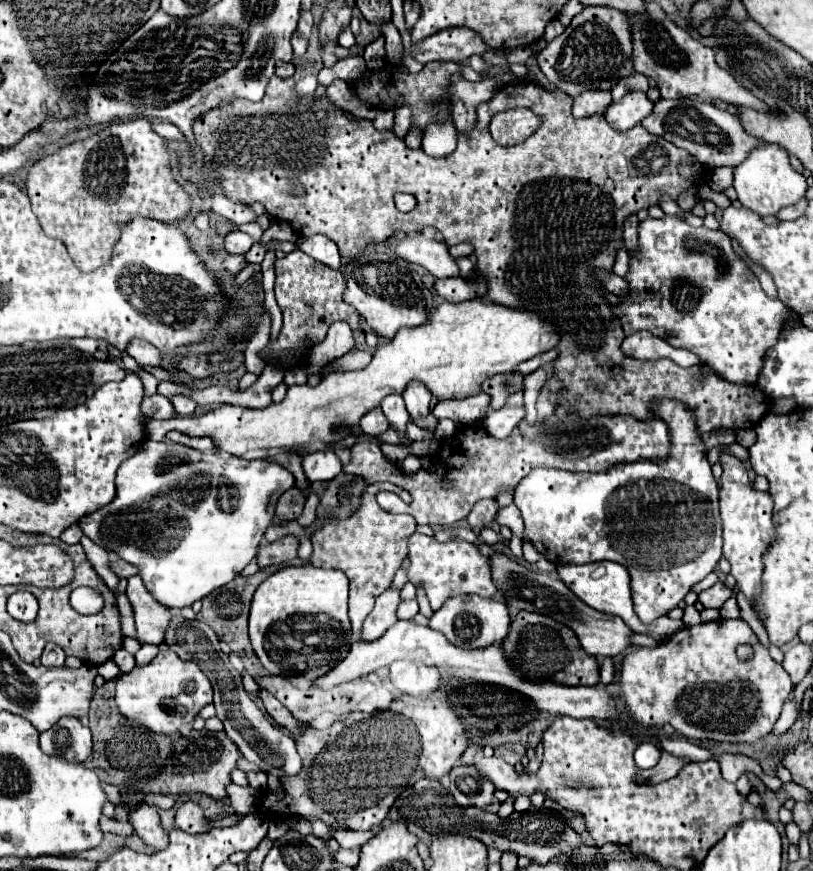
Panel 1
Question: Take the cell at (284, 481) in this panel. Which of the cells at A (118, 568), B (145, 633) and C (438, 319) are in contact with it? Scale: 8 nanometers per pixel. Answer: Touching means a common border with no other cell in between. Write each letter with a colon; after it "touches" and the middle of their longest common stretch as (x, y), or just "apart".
A: touches (131, 564)
B: touches (152, 595)
C: touches (225, 453)

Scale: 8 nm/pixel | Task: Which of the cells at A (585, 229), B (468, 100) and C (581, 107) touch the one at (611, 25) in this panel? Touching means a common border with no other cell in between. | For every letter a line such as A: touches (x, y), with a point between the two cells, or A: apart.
A: touches (564, 92)
B: apart
C: touches (592, 89)

